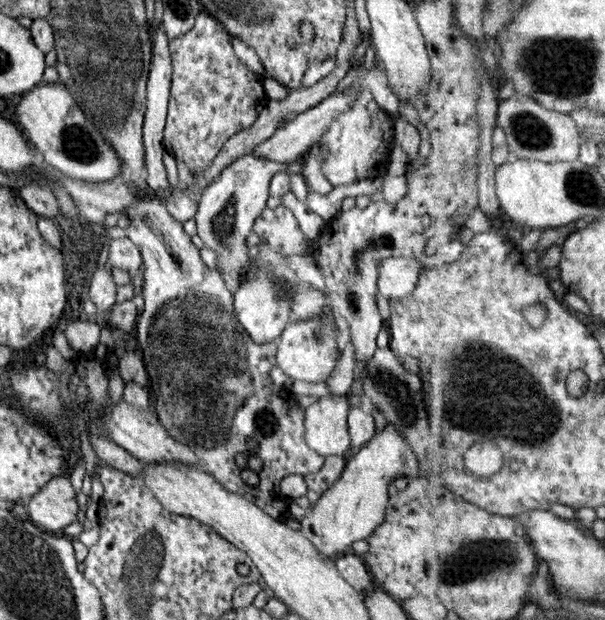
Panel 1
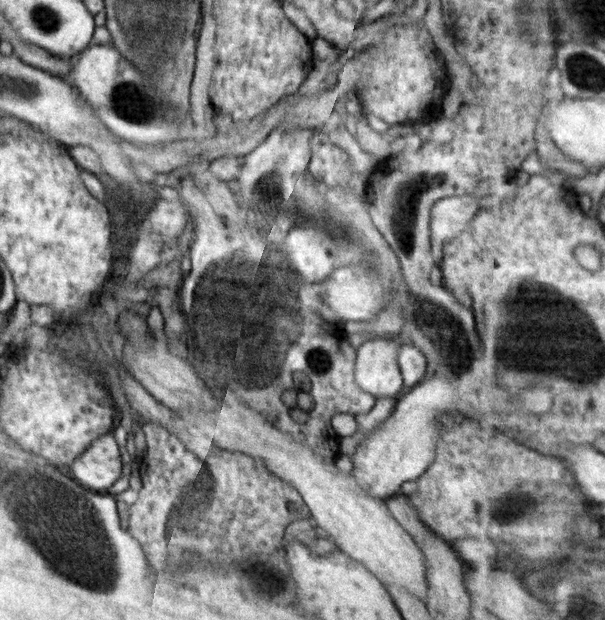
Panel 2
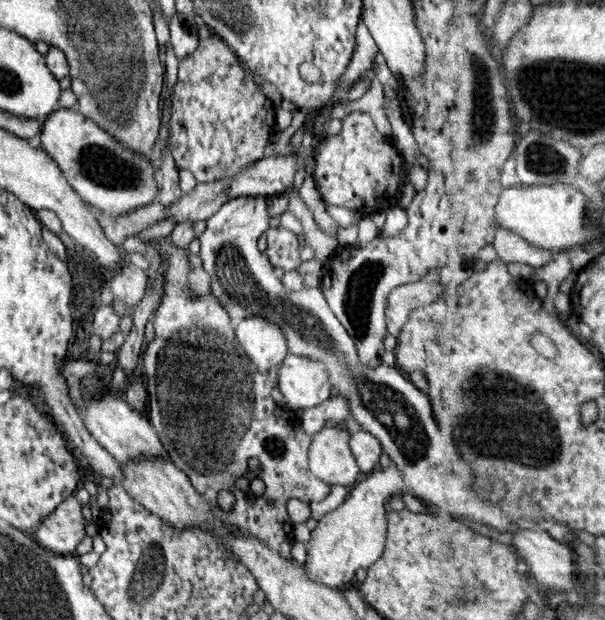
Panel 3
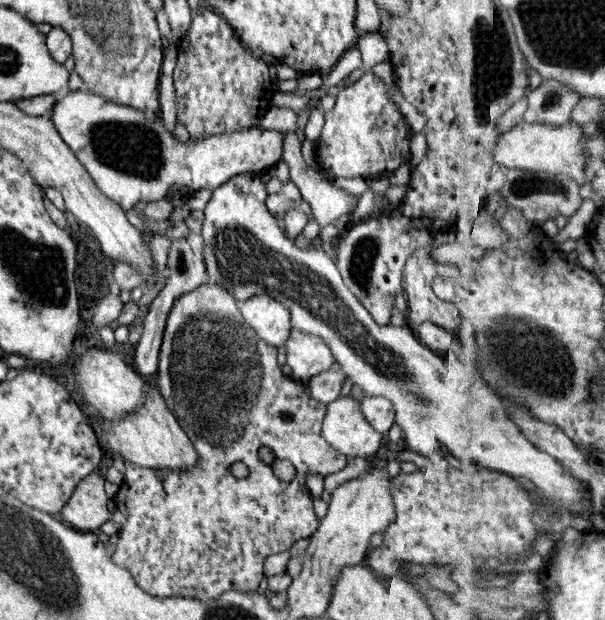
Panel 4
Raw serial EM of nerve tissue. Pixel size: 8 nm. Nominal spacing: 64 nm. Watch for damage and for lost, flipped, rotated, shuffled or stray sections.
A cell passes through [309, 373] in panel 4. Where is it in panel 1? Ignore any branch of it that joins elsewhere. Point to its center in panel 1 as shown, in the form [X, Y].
[308, 352]

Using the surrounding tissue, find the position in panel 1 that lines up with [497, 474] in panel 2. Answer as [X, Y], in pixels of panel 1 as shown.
[446, 533]

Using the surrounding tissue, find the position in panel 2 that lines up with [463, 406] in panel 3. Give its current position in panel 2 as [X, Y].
[507, 318]

